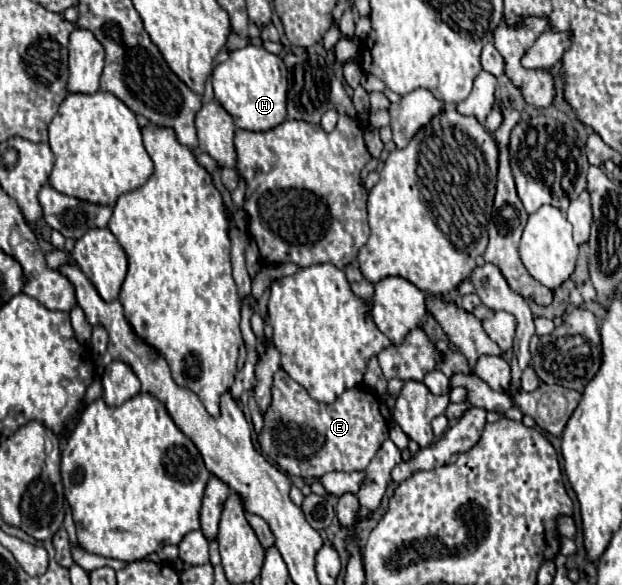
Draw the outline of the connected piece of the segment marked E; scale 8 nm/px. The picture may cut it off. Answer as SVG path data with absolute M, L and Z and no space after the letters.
M282 368L274 374L272 404L264 414L264 430L258 442L264 454L290 476L314 480L336 470L364 470L384 440L388 440L388 422L380 412L380 400L364 386L346 390L334 404L320 404Z

